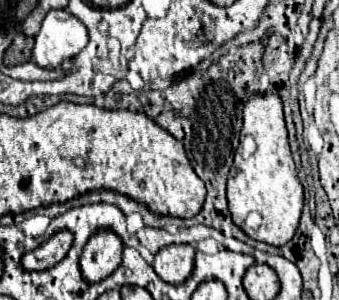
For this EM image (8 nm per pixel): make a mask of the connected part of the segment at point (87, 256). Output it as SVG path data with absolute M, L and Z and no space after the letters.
M98 231L82 251L80 271L86 283L100 283L118 269L120 261L122 241L112 231Z

